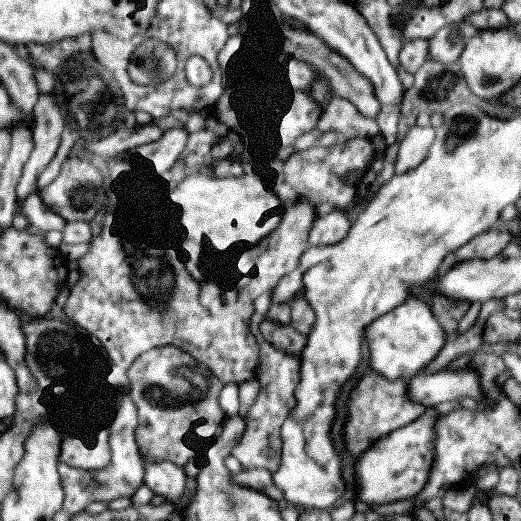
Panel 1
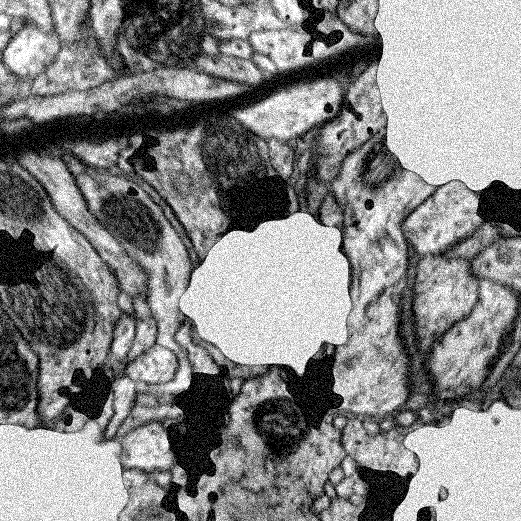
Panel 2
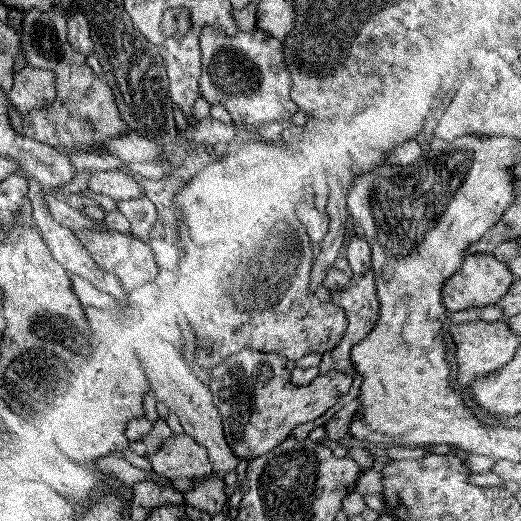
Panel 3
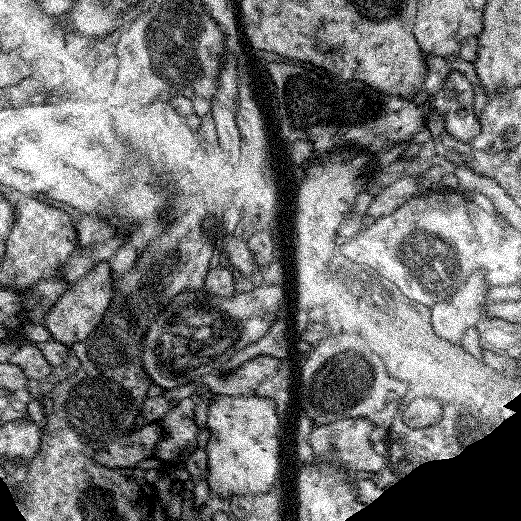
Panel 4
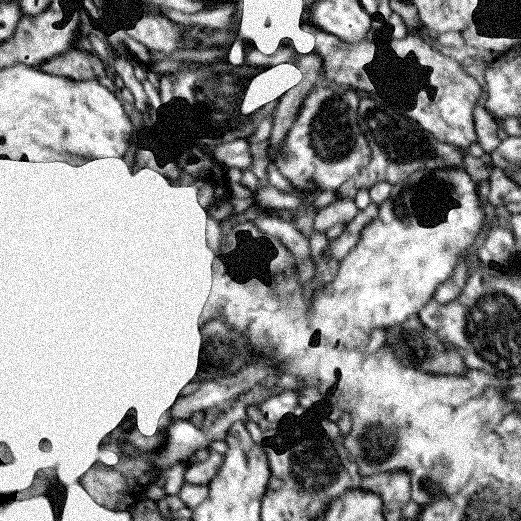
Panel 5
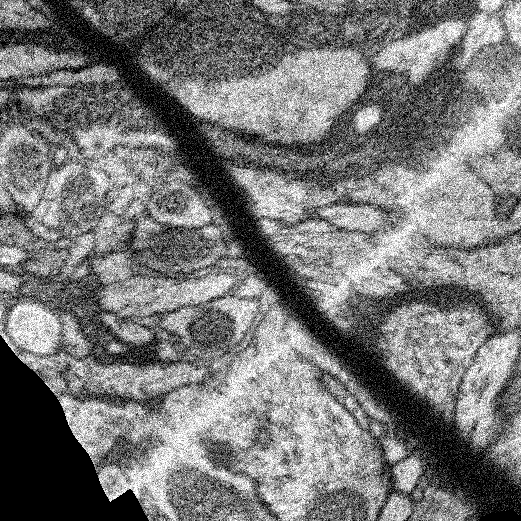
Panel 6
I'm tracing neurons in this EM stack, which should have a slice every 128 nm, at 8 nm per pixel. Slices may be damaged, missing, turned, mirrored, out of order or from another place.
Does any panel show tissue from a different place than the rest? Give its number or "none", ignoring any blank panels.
6

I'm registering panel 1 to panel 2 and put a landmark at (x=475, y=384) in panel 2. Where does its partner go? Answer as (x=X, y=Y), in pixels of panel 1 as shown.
(x=433, y=483)

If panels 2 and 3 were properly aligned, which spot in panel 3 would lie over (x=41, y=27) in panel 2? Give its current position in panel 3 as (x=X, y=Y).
(x=25, y=79)

